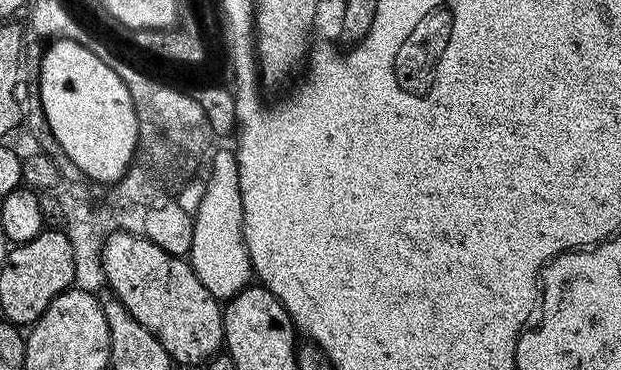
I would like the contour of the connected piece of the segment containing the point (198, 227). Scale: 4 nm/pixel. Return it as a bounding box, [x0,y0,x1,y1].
[188,147,252,302]

